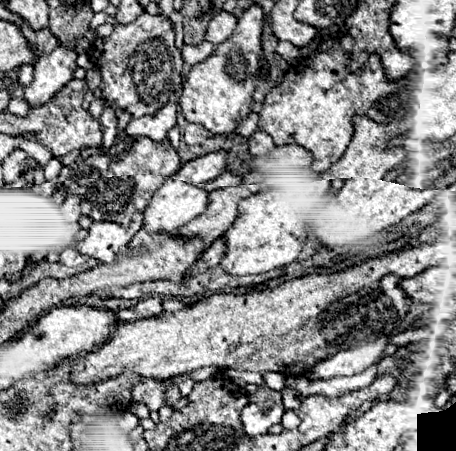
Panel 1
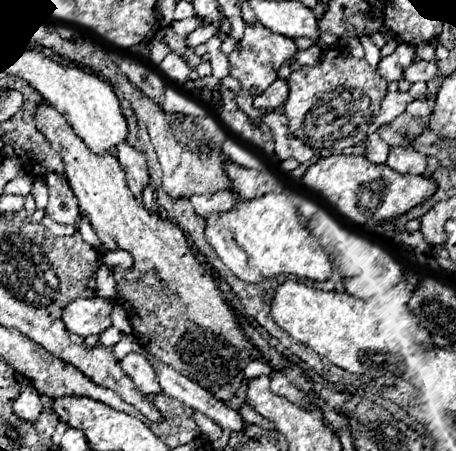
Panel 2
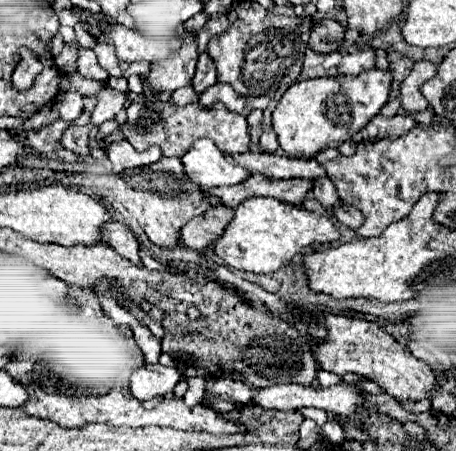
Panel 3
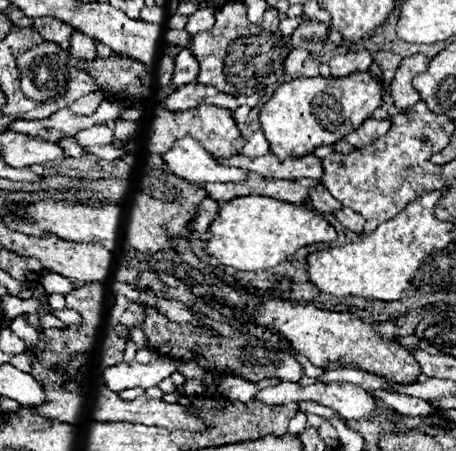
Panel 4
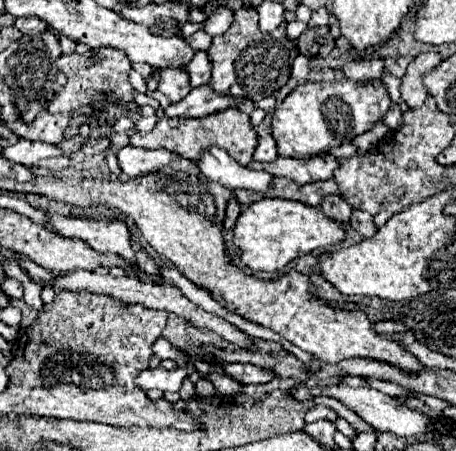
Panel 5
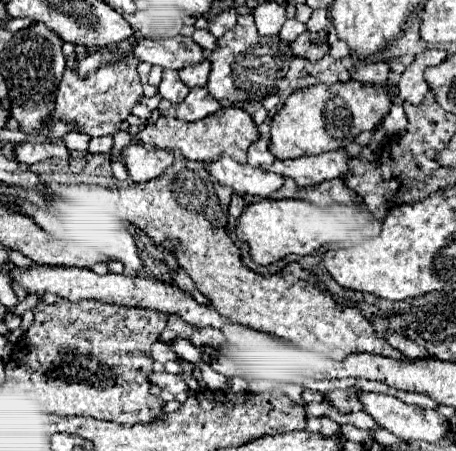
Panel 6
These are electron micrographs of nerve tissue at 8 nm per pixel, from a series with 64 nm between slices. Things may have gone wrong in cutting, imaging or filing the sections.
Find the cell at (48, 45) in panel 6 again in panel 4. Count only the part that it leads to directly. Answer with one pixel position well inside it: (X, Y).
(45, 69)

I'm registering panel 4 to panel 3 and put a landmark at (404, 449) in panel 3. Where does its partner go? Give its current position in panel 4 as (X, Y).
(396, 448)

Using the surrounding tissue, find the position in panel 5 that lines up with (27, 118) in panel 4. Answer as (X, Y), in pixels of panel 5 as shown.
(13, 115)

